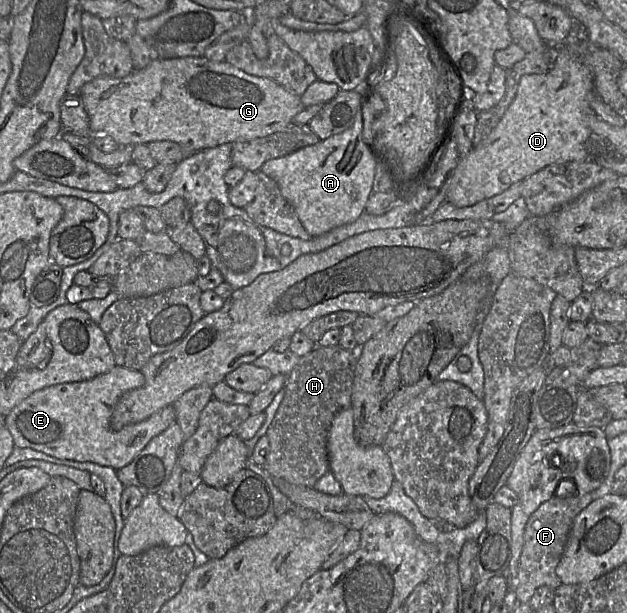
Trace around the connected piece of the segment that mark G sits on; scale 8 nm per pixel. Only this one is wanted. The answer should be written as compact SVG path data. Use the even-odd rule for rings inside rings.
M204 56L155 60L145 68L133 70L128 76L122 78L101 76L86 83L81 88L79 95L82 98L85 110L89 116L91 134L107 134L112 137L119 146L133 146L136 144L147 144L153 141L168 140L176 142L186 151L194 152L215 148L230 142L234 143L274 134L290 126L293 117L305 108L301 102L300 96L288 92L273 80L247 74L226 61L216 62L208 60Z

